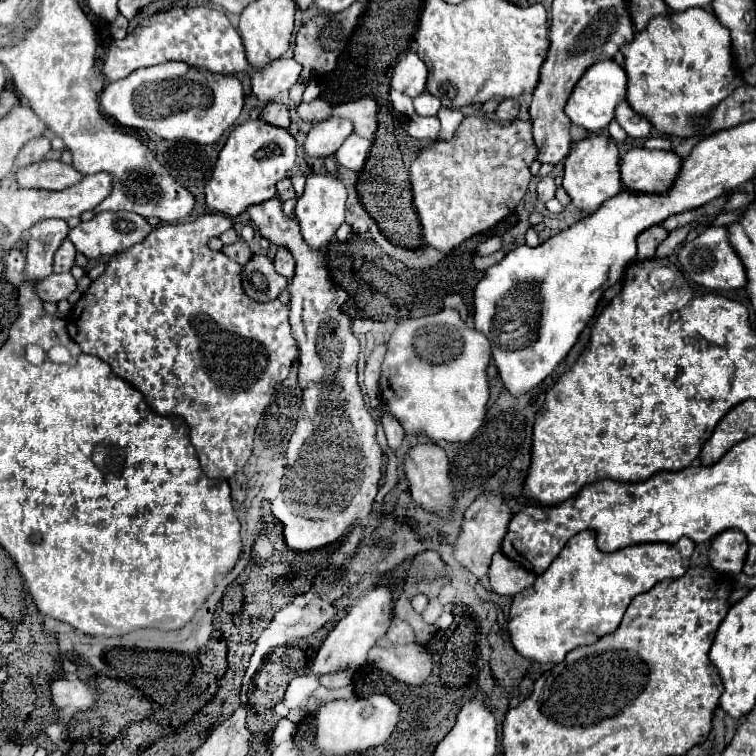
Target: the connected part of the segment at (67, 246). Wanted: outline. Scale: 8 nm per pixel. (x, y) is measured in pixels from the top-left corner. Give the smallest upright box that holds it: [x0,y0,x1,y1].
[53,239,75,273]

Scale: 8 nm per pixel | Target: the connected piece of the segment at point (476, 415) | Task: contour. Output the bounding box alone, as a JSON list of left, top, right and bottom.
[379,307,491,443]

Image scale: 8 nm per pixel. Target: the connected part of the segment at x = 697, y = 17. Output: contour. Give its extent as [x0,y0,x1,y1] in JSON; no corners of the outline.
[621,9,747,137]

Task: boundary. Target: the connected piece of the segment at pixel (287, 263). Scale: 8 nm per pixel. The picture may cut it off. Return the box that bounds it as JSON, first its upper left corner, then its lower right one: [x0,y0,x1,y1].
[273,247,295,279]

